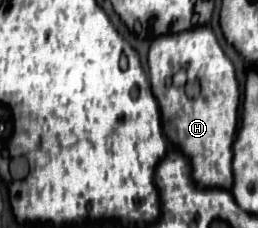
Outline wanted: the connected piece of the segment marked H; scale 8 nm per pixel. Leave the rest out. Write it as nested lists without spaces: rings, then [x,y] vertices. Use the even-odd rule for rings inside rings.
[[[194,26],[178,34],[158,36],[148,52],[150,86],[156,96],[164,134],[192,162],[192,176],[202,188],[232,186],[232,140],[238,126],[238,81],[232,62],[220,48],[210,26]],[[186,66],[186,78],[200,80],[200,96],[190,98],[184,86],[174,86],[174,74]]]

